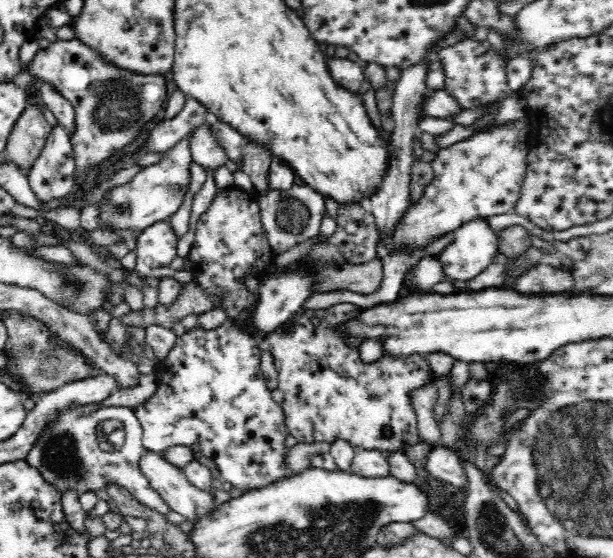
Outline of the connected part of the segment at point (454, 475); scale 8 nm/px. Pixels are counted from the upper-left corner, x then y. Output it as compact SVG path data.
M431 447L425 458L424 470L429 472L437 481L451 484L460 489L462 495L466 493L469 480L465 476L461 457L455 449Z

